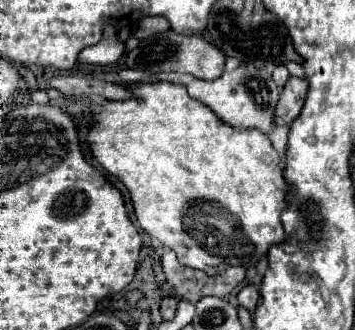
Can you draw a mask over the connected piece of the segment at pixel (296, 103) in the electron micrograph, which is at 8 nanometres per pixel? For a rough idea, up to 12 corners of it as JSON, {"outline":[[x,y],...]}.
{"outline":[[289,78],[275,112],[277,124],[291,124],[307,98],[305,78]]}

